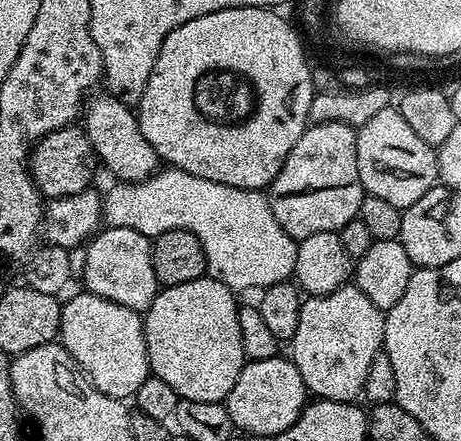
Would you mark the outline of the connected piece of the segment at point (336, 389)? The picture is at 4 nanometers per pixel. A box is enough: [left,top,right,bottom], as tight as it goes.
[289,284,384,402]

